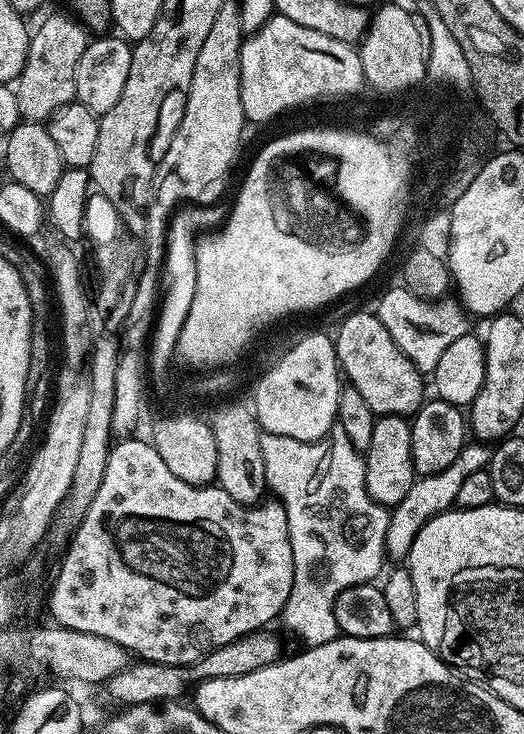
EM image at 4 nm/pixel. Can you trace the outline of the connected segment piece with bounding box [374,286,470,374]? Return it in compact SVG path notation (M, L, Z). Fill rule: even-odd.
M397 286L392 288L374 308L376 317L390 330L390 338L394 338L394 346L414 362L414 366L422 374L430 374L438 366L442 353L455 339L469 333L469 315L463 305L454 298L439 300L421 300L409 288Z

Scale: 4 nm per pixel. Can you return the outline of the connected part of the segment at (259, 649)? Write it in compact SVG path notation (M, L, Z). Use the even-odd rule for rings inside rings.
M272 630L251 632L213 652L207 652L194 664L154 664L151 662L132 662L121 672L114 674L102 684L102 690L116 706L129 704L155 704L162 700L175 700L183 697L183 692L210 678L238 678L262 666L270 666L281 659L280 640Z

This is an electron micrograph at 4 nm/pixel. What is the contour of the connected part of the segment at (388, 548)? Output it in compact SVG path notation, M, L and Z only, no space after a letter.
M468 442L458 454L458 458L454 458L454 462L450 462L450 466L446 466L446 470L438 470L438 474L417 478L410 486L410 491L406 493L406 498L402 498L402 502L398 502L396 507L391 509L388 517L388 529L386 530L386 542L384 543L385 553L391 559L393 556L396 562L403 561L408 555L418 530L426 522L430 522L430 518L440 512L447 512L449 508L453 507L458 498L458 489L462 487L462 482L466 482L466 477L469 474L485 471L491 457L492 448L487 443Z

